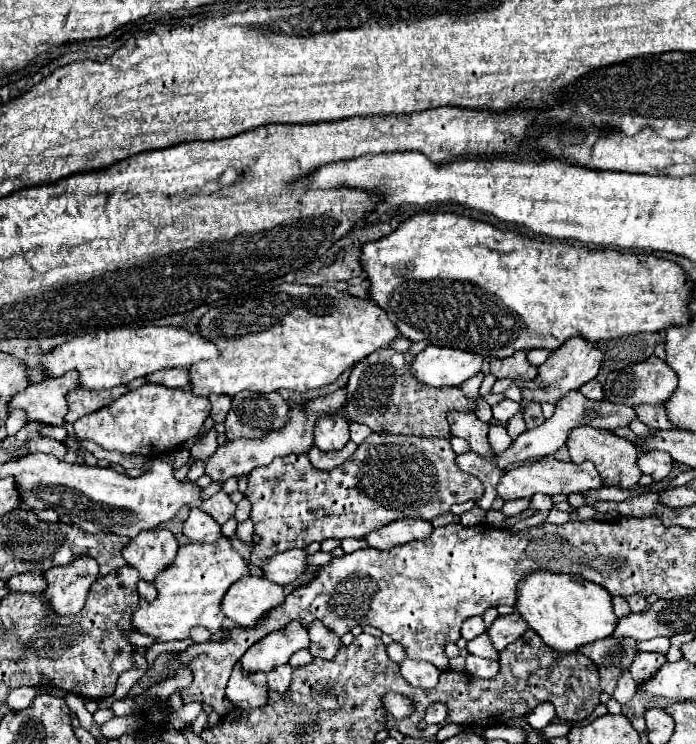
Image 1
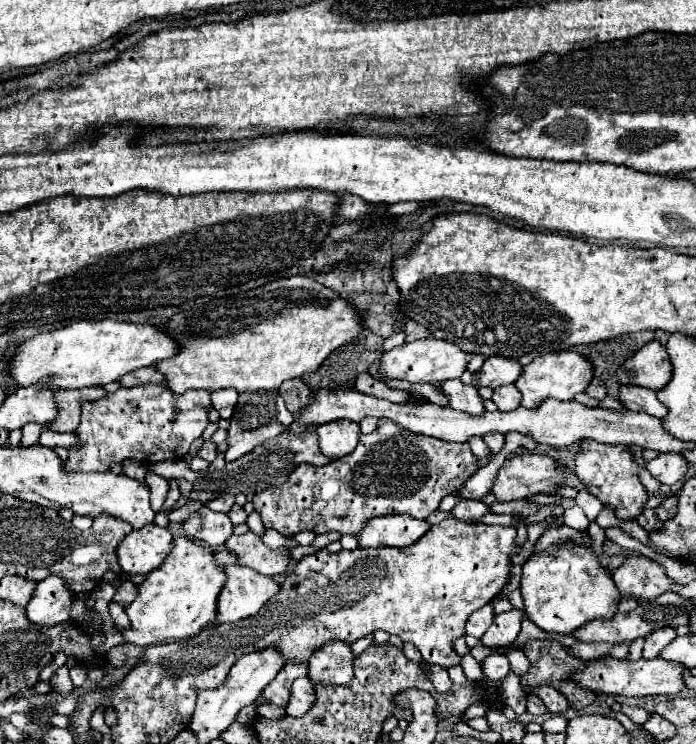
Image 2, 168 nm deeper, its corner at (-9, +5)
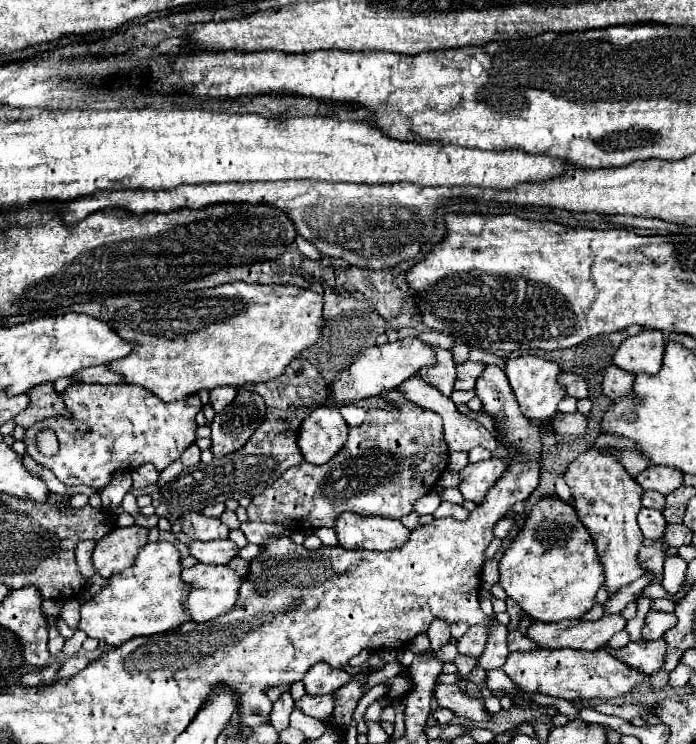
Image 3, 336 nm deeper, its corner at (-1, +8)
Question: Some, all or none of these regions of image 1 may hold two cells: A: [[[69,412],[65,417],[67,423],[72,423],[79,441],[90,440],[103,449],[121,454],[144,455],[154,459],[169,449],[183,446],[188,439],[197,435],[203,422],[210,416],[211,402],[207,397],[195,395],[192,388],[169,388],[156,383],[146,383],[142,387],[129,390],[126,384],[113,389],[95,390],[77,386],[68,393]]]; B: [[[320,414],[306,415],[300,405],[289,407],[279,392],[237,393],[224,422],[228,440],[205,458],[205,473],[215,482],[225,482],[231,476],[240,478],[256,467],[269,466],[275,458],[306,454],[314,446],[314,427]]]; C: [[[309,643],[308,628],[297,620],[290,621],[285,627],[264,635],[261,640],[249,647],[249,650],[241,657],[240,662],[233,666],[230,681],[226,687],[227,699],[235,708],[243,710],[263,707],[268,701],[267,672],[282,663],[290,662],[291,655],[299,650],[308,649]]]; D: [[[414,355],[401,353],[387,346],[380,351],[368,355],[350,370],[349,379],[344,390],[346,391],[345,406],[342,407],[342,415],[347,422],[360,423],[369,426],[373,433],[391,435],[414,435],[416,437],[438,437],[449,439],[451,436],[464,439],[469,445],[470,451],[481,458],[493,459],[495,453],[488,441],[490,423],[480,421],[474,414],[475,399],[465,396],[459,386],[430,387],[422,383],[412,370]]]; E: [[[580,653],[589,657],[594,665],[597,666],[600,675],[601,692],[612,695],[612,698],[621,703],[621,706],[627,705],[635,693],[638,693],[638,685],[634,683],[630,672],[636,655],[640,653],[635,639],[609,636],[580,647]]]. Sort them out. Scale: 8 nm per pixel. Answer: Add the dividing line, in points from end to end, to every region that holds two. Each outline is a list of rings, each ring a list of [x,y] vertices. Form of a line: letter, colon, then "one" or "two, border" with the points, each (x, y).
A: two, border (130, 390), (101, 408), (81, 416), (73, 424)
B: two, border (292, 408), (288, 413), (289, 420), (278, 430), (258, 437), (245, 436), (228, 440)
C: two, border (240, 662), (241, 669), (245, 673), (261, 671), (265, 674)
D: two, border (473, 412), (452, 410), (447, 415), (452, 435)
E: two, border (629, 671), (627, 670), (618, 678), (612, 694)

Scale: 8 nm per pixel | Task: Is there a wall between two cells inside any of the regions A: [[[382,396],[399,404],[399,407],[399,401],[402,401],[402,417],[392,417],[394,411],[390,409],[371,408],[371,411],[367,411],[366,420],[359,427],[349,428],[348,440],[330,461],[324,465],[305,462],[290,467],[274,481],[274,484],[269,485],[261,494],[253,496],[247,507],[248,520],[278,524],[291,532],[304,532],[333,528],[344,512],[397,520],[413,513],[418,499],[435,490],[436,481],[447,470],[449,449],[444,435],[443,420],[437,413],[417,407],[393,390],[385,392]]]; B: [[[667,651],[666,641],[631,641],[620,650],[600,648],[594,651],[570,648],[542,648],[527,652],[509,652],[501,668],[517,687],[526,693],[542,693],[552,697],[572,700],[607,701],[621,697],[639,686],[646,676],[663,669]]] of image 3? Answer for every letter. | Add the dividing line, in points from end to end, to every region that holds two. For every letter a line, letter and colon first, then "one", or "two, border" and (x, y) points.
A: one
B: two, border (608, 651), (627, 665), (641, 670), (646, 675)

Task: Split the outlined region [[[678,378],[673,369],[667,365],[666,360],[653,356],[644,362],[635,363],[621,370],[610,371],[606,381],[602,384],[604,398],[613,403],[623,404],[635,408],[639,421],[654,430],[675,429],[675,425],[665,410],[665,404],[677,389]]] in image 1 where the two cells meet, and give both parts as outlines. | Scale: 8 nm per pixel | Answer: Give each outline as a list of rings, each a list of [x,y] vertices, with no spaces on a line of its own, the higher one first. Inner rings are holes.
[[[653,356],[644,362],[635,363],[624,367],[621,370],[610,371],[606,376],[606,381],[602,384],[604,389],[604,398],[613,403],[623,404],[625,406],[640,405],[664,405],[668,404],[669,399],[677,389],[678,378],[673,369],[667,365],[666,360]]]
[[[640,405],[635,406],[635,411],[637,413],[639,421],[642,421],[648,427],[654,430],[669,430],[675,429],[675,425],[671,420],[669,420],[669,416],[667,415],[667,411],[665,410],[664,405]]]

